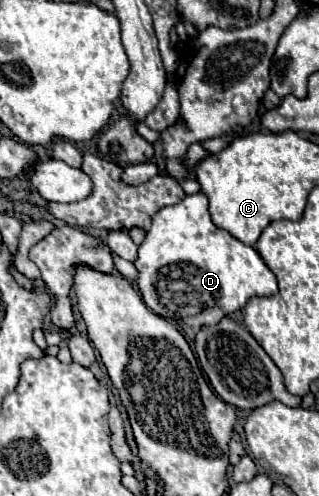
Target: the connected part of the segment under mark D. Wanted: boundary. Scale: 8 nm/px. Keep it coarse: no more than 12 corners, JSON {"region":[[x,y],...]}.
{"region":[[204,192],[164,206],[138,248],[148,308],[192,328],[278,292]]}

